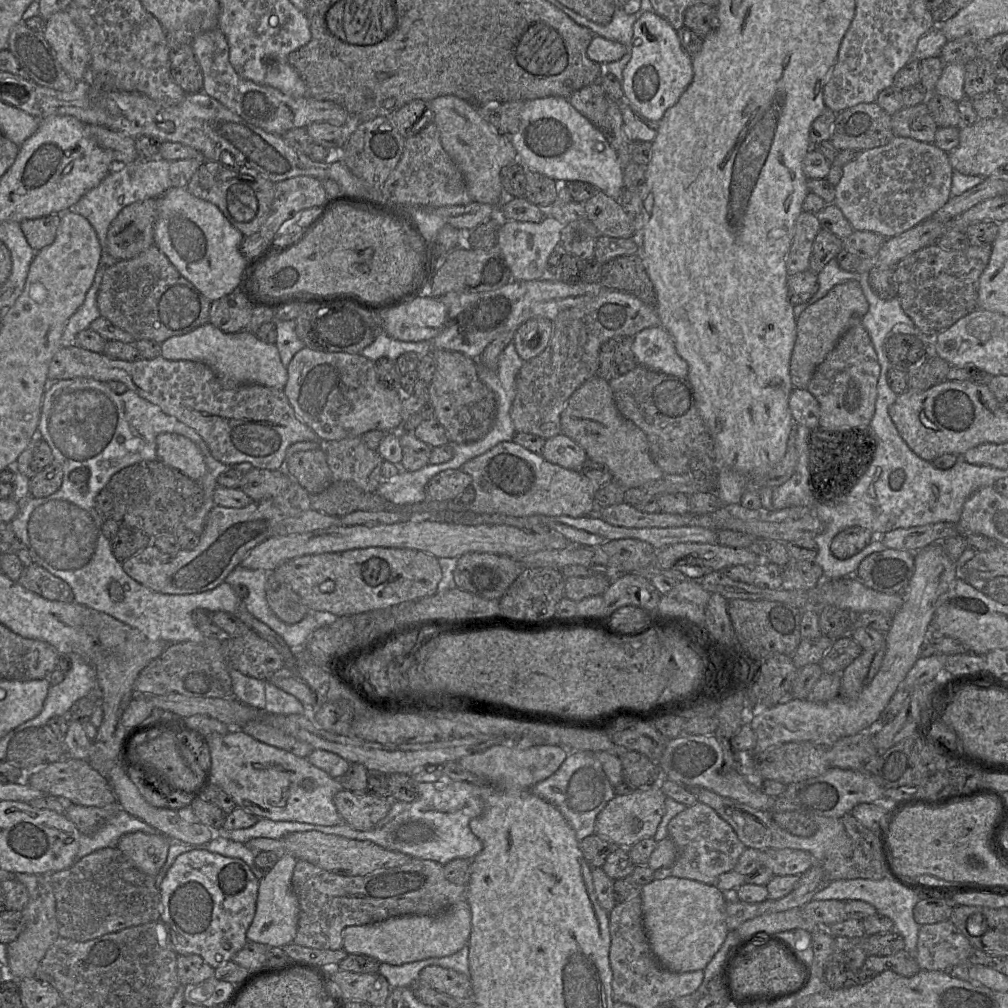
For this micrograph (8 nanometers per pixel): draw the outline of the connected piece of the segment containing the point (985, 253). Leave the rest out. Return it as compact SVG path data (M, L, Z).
M934 244L907 256L894 267L896 296L921 333L936 336L978 308L979 278L989 263L991 252L992 245L946 251Z

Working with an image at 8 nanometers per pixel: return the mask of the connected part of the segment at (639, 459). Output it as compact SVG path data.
M596 375L585 381L567 401L561 413L561 433L580 445L589 461L606 465L613 480L625 489L640 488L665 475L650 455L644 432L620 414L610 383Z

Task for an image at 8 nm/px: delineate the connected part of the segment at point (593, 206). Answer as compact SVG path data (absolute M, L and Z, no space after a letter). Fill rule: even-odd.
M598 191L584 203L586 218L603 236L632 238L637 229L636 220L619 203L605 193Z

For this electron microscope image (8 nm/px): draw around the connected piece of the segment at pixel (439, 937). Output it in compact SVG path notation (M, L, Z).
M461 901L436 915L403 915L346 927L341 933L342 949L348 954L366 955L397 966L452 955L468 945L470 932L471 912L467 902Z

